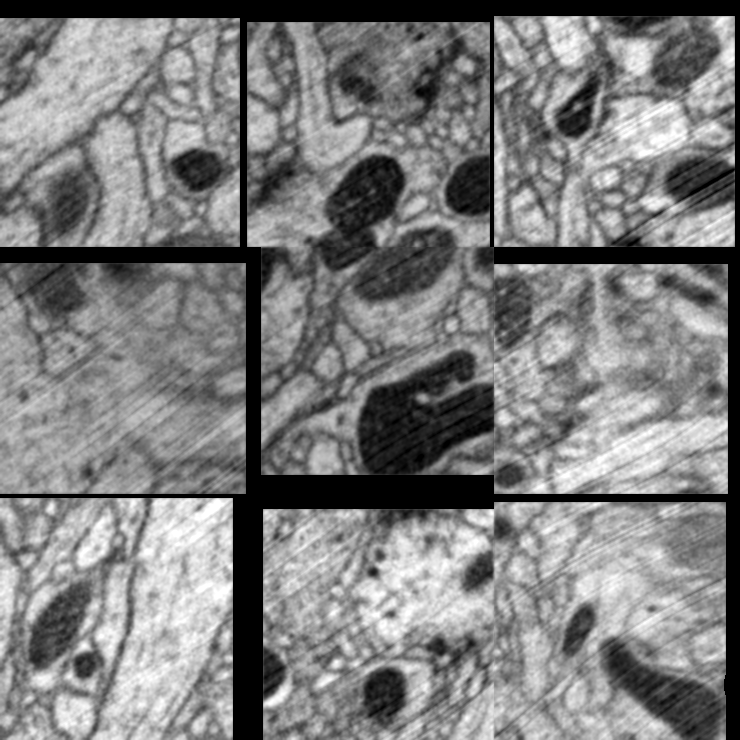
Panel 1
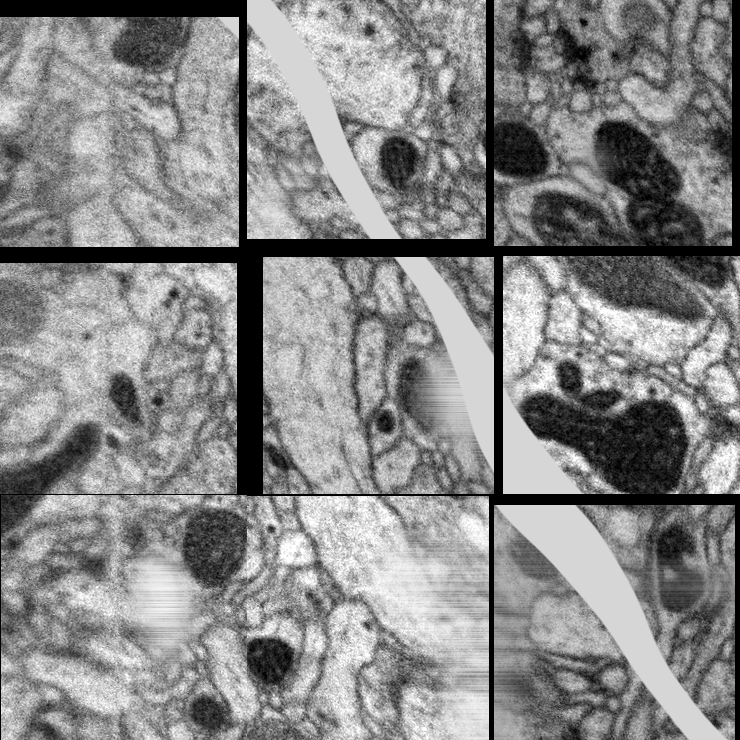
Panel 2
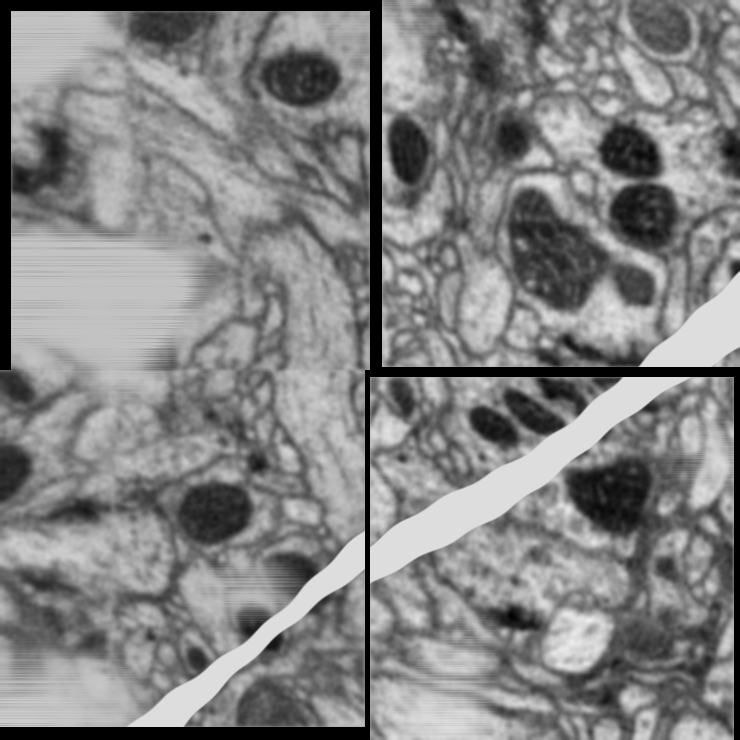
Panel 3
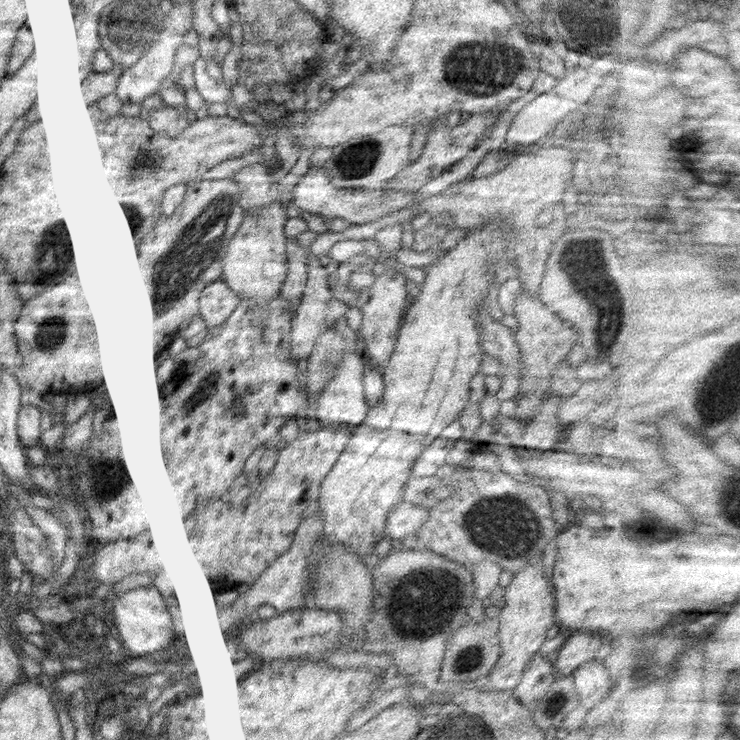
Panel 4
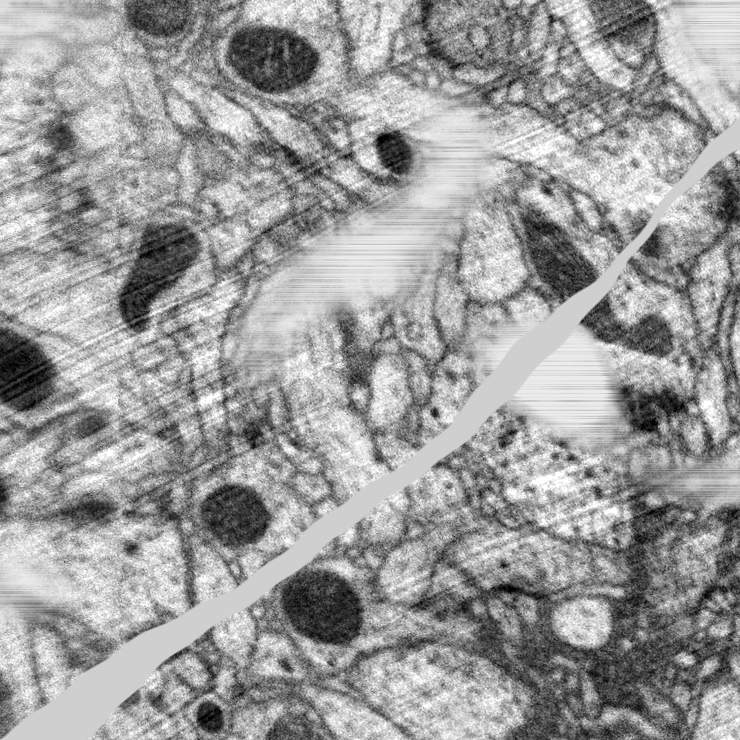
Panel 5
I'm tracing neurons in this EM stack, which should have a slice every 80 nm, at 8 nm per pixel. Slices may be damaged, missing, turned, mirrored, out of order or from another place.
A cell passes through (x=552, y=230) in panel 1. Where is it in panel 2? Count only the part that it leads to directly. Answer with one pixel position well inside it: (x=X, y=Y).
(x=719, y=690)

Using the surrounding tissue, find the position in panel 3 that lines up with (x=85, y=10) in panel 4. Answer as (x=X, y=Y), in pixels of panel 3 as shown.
(x=712, y=17)

